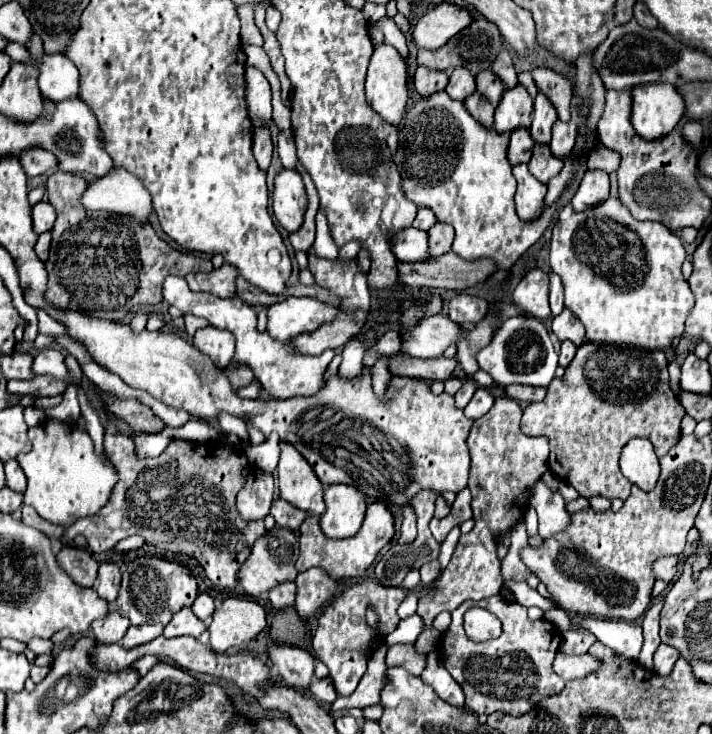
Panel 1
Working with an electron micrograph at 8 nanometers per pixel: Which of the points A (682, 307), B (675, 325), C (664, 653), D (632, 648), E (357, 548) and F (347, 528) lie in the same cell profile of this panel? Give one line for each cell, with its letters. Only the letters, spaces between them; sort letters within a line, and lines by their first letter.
A B
C
D
E
F

